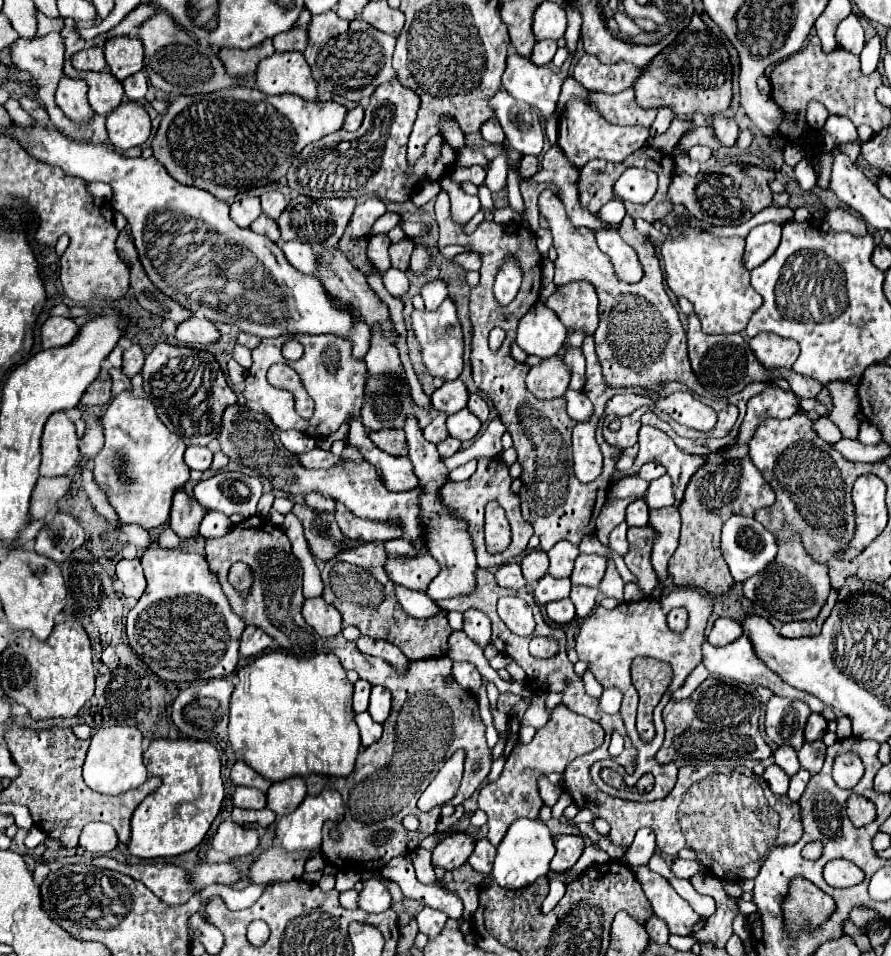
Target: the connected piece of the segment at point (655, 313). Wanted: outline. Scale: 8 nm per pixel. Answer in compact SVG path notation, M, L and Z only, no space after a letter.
M551 190L541 192L539 214L543 214L543 218L547 220L553 234L553 248L559 254L555 260L555 284L587 280L595 286L595 292L599 296L599 328L595 332L595 344L607 384L615 388L627 388L659 386L663 380L679 380L683 384L689 384L693 392L705 392L705 388L697 384L697 376L691 370L685 330L679 322L677 310L673 308L665 292L663 272L659 268L655 248L645 236L637 232L635 220L625 216L621 226L617 228L621 238L635 248L643 266L643 278L637 284L627 284L615 276L609 258L597 248L593 232L589 228L573 226L567 218L563 202Z

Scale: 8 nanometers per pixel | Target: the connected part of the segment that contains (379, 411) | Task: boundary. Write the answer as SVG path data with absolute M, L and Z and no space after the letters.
M367 376L365 382L365 402L361 408L361 420L367 430L385 430L385 428L403 428L409 416L417 418L419 428L425 428L431 422L433 408L421 408L411 398L409 382L401 382L397 376Z

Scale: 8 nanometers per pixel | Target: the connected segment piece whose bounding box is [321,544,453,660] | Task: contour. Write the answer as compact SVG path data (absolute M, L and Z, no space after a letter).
M361 544L349 550L343 550L339 556L323 564L321 578L325 582L323 598L331 602L343 616L345 626L353 624L361 634L373 640L389 640L399 646L399 650L409 660L429 660L447 656L451 626L447 614L441 612L433 618L413 618L409 616L395 598L395 582L387 578L385 560L387 550L381 544Z

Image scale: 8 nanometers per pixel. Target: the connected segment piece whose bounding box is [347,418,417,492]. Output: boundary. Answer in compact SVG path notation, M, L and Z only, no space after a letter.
M351 418L347 424L349 424L349 444L355 444L359 452L363 452L363 456L377 468L383 484L389 490L403 492L417 488L417 480L409 458L393 458L387 456L383 450L375 448L375 444L369 438L363 438L365 432L359 418Z

